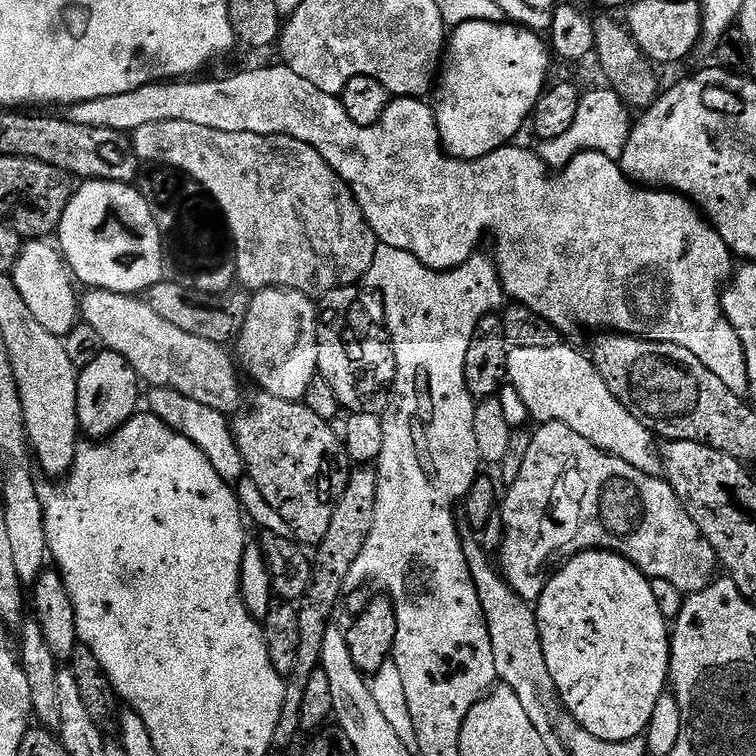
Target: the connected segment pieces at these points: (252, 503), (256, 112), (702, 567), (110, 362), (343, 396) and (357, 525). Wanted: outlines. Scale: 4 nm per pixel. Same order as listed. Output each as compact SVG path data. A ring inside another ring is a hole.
M154 386L149 389L150 394L146 396L146 404L150 406L149 411L159 417L160 420L166 422L176 432L180 432L184 437L190 438L196 446L198 446L208 458L211 465L224 481L234 484L236 497L240 499L241 509L246 513L247 519L257 524L257 529L265 532L273 532L274 534L285 534L289 531L288 524L282 518L282 514L278 514L278 510L274 510L274 506L270 506L270 502L266 502L266 498L262 498L262 490L258 490L258 482L254 482L246 475L244 470L244 459L241 452L237 449L236 437L232 433L231 421L225 413L220 413L212 407L206 406L202 402L197 402L188 396L181 394L174 388Z
M279 66L280 68L252 68L249 72L236 72L233 76L224 76L221 80L200 80L204 78L180 78L175 82L153 82L151 84L144 84L138 90L130 90L126 94L110 94L106 98L94 98L93 100L87 100L86 102L78 102L77 104L69 104L63 109L62 115L64 119L70 122L78 122L78 126L98 126L102 130L118 130L119 132L131 133L134 130L138 130L138 126L146 126L150 122L191 122L193 126L210 126L210 130L226 130L227 132L249 132L250 134L262 134L263 136L292 136L296 140L301 140L306 142L310 146L314 146L314 150L318 150L318 154L322 154L322 158L326 158L326 162L333 170L338 173L340 177L348 183L348 189L354 194L354 198L358 202L358 206L362 210L362 214L366 218L366 222L370 226L370 230L374 233L377 241L385 248L397 248L398 250L406 250L410 254L414 254L414 258L418 258L427 268L432 268L435 272L447 272L450 268L458 268L460 265L464 264L470 259L474 254L474 249L476 243L483 238L484 235L489 232L492 235L492 240L496 243L496 256L494 255L494 263L500 274L500 283L504 286L504 295L509 301L524 304L532 311L535 316L540 316L542 319L548 321L549 325L553 329L555 328L572 328L575 324L581 324L584 328L600 328L596 330L611 330L616 334L640 334L645 330L643 328L656 328L660 324L659 335L665 340L673 340L678 346L686 346L686 350L690 350L694 355L700 359L702 366L706 366L706 370L714 370L714 374L718 374L718 378L722 378L722 382L726 382L726 386L730 386L730 390L734 390L734 394L739 396L747 397L748 394L748 367L746 366L746 354L744 353L744 344L740 340L740 336L734 330L734 326L730 326L730 322L724 316L724 309L720 307L720 297L722 295L722 289L725 287L726 281L733 275L734 272L734 261L733 253L729 252L726 242L722 242L722 238L716 233L716 229L708 223L707 219L698 211L695 204L688 199L687 196L680 195L679 192L673 192L671 190L657 190L651 186L641 186L625 176L622 169L620 169L619 163L617 161L610 159L606 154L600 152L590 152L582 151L573 157L569 164L565 165L564 168L551 172L548 165L540 159L539 155L535 151L532 152L528 148L512 148L516 146L505 146L494 150L490 154L486 154L482 158L477 160L457 160L448 155L444 151L444 145L440 142L440 131L436 125L436 114L431 103L426 103L423 99L416 99L414 97L402 97L400 99L392 98L389 99L386 110L384 111L384 116L381 120L374 126L358 126L354 122L350 122L350 118L346 114L346 110L340 104L339 99L336 96L331 96L330 94L323 93L322 90L318 90L317 87L312 86L310 82L306 82L305 79L300 78L298 74L294 74L293 70L287 66Z
M557 420L540 424L537 429L532 432L530 450L526 450L526 462L522 462L518 478L507 485L508 493L502 496L504 540L498 549L498 568L505 583L521 599L529 602L539 600L546 579L544 567L548 559L559 552L567 553L577 546L584 550L599 548L617 552L649 580L670 582L685 594L700 592L712 583L712 571L718 568L716 551L710 542L706 542L702 530L694 526L690 514L684 512L684 507L678 502L667 480L660 476L647 476L642 470L630 466L630 462L603 452L582 438L582 434L574 434L570 426Z
M101 350L88 365L79 369L78 406L76 413L80 419L80 427L92 438L106 438L125 423L136 411L136 403L141 403L140 387L142 381L135 370L126 362L126 358L118 352Z
M352 286L331 288L318 300L316 341L318 342L319 379L334 390L338 402L352 412L379 413L387 405L396 377L392 337L379 319L364 309L357 289Z
M372 466L353 467L350 478L346 482L346 490L334 506L334 518L330 518L330 530L326 530L326 538L315 545L312 561L312 588L314 596L320 599L320 604L328 608L340 596L340 591L348 584L350 566L358 562L358 554L366 546L366 538L370 538L370 530L374 526L376 513L376 491L378 478L376 468Z

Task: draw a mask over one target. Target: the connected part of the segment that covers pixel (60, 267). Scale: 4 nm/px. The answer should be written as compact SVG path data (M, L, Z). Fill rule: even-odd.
M40 238L29 239L21 247L20 257L16 259L10 275L30 314L34 314L34 319L46 330L50 330L50 334L62 338L78 323L78 284L59 247L52 245L51 248L48 242Z

